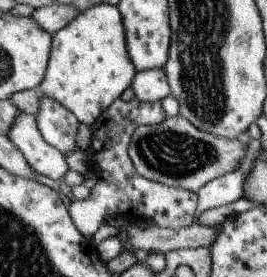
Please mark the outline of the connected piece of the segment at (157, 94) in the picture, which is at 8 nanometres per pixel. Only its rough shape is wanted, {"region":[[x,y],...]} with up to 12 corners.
{"region":[[164,69],[136,72],[130,87],[141,103],[170,93]]}

